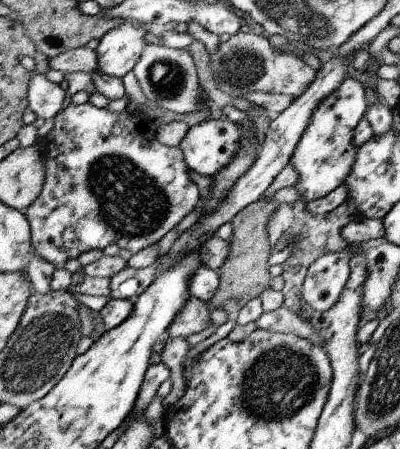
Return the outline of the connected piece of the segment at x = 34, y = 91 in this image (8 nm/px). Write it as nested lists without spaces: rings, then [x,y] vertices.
[[[36,73],[27,88],[28,107],[37,117],[51,119],[61,109],[66,92],[59,84],[47,80],[45,74]]]

